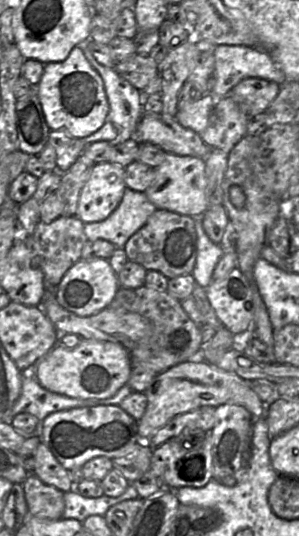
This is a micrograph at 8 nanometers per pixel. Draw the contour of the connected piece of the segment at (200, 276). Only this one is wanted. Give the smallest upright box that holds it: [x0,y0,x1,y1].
[192,217,223,288]

